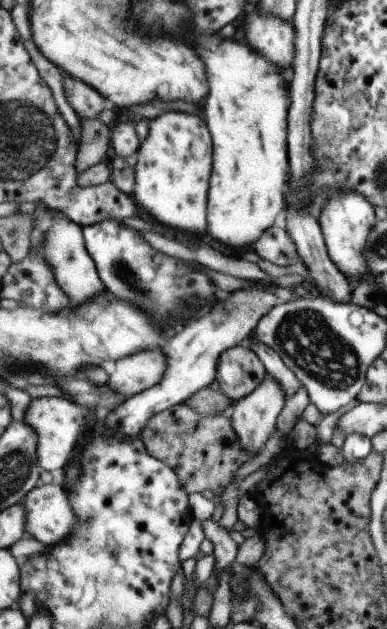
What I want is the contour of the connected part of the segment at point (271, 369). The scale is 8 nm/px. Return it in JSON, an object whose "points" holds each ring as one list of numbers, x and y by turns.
{"points":[[252,337,247,339,245,344,261,360,266,375,282,387,282,393,287,394,287,397,290,398,298,391,301,384,295,379,292,371,284,366,284,363,278,358,278,355,275,355,272,349,266,348]]}

